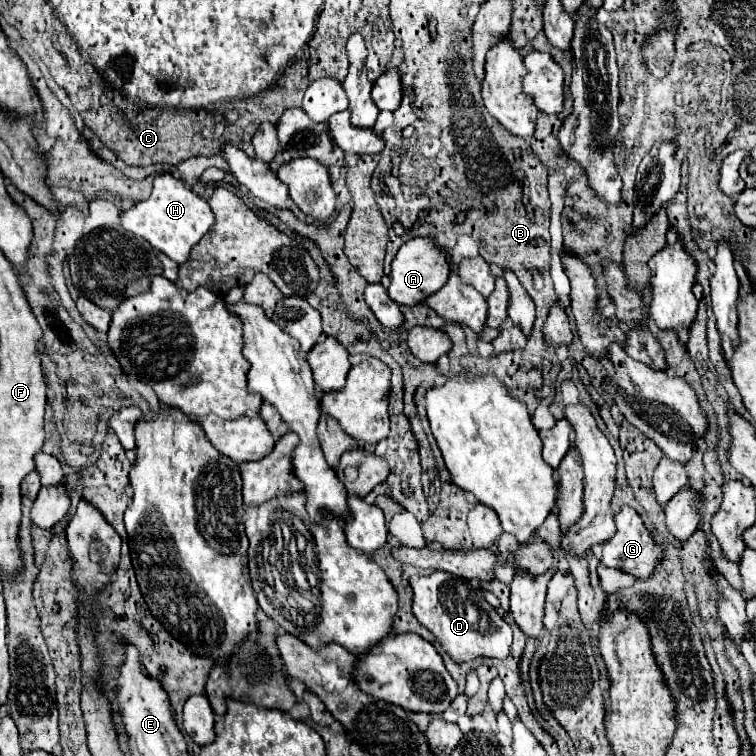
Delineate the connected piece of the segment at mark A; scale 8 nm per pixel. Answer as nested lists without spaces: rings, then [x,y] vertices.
[[[413,238],[405,242],[391,262],[391,284],[387,288],[389,298],[403,306],[415,306],[423,302],[429,294],[437,292],[449,278],[451,268],[445,258],[447,256],[443,254],[443,250],[439,250],[431,238]]]

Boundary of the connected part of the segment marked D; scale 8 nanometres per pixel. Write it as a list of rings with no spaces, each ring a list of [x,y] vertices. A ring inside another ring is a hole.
[[[431,572],[429,576],[411,576],[409,580],[415,596],[413,596],[413,614],[415,618],[429,630],[435,634],[435,638],[441,642],[441,646],[447,650],[449,656],[453,656],[453,660],[457,662],[467,662],[473,660],[475,656],[491,656],[491,658],[505,658],[509,654],[511,648],[511,628],[509,624],[495,612],[493,606],[489,606],[479,592],[475,592],[475,588],[471,586],[469,580],[465,578],[457,578],[457,576],[449,576],[445,572]]]

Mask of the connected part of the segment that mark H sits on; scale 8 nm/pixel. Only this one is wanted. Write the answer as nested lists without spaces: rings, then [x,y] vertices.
[[[159,174],[153,180],[151,196],[121,212],[121,226],[131,234],[141,236],[153,248],[161,250],[171,260],[181,264],[187,260],[189,250],[213,226],[213,212],[209,204],[195,192],[191,192],[179,178],[173,178],[171,174]]]

